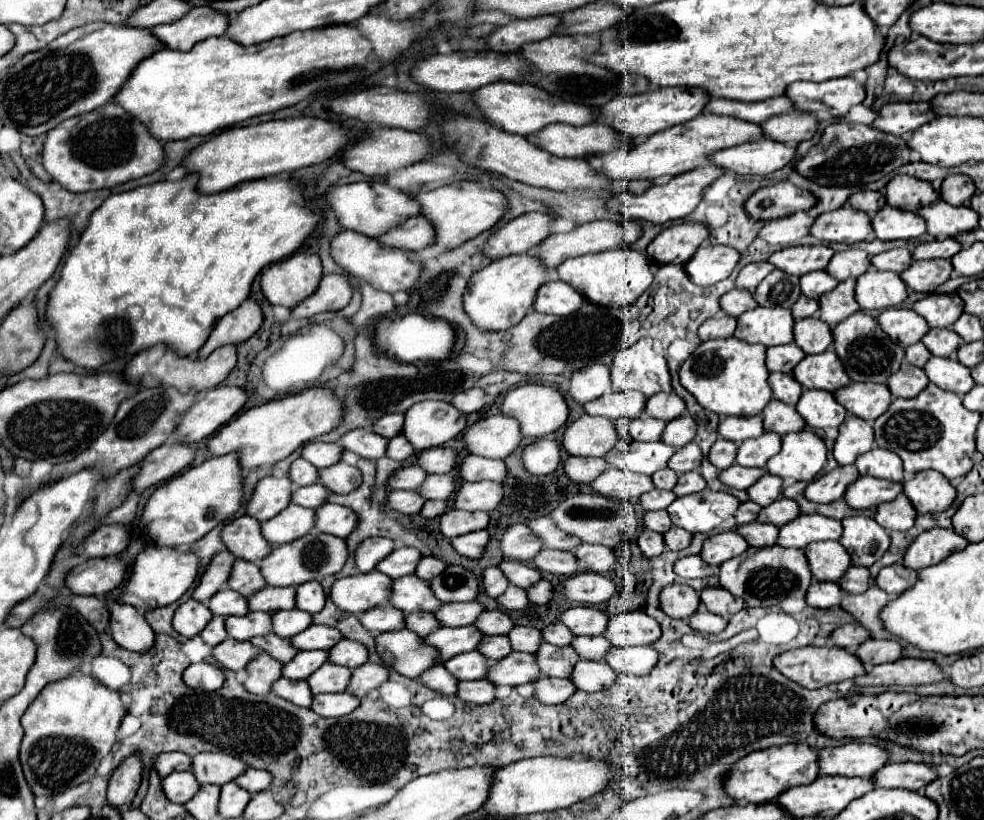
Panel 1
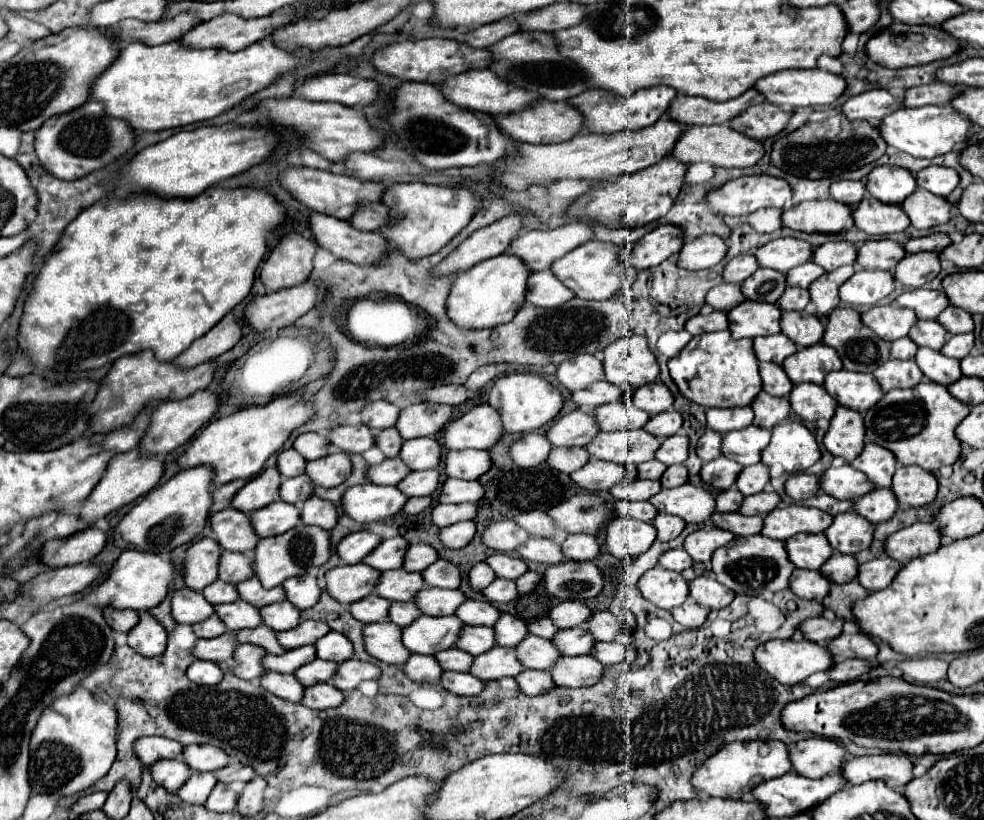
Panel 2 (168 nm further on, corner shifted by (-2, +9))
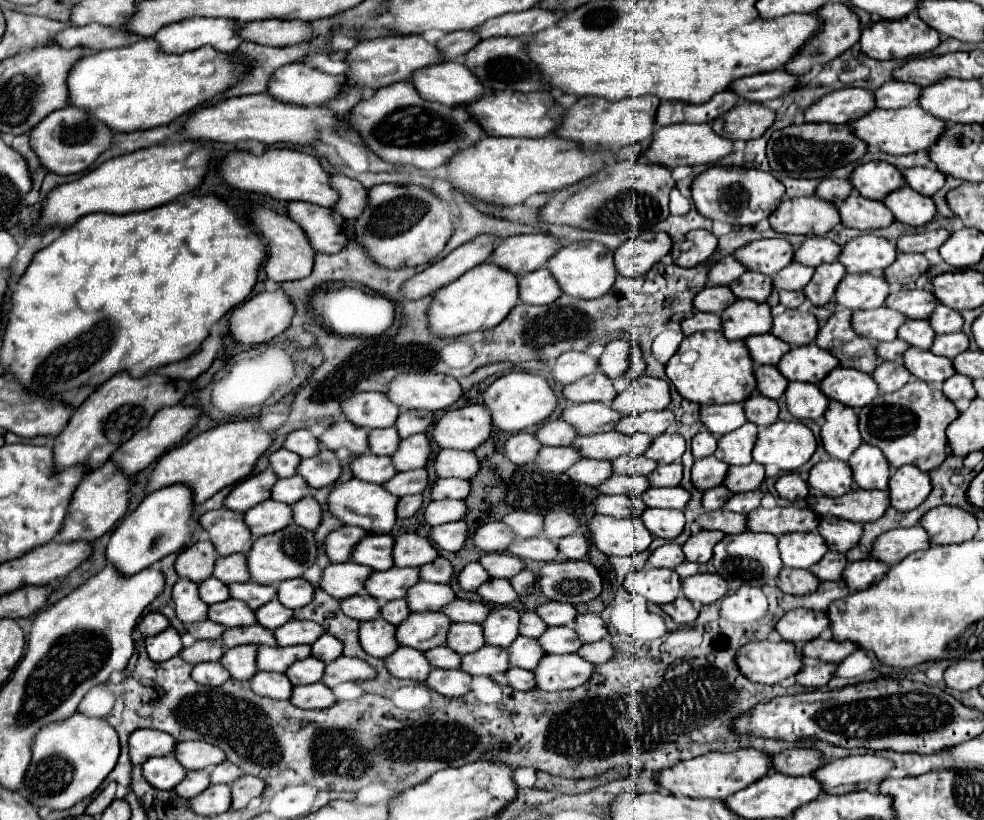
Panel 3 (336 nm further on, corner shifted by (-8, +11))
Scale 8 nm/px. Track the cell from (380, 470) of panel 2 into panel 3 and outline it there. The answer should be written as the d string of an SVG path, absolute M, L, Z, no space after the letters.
M361 454L353 458L351 472L355 478L373 484L385 484L391 476L397 474L389 456L375 456L375 454Z

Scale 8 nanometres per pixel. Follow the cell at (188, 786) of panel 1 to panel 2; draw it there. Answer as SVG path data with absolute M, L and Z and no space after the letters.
M183 760L155 762L149 770L153 772L153 780L169 792L177 792L191 774L191 768L185 766Z

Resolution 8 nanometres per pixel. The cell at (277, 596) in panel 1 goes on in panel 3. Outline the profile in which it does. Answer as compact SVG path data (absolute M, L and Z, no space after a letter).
M253 580L243 582L243 584L229 584L229 592L231 592L231 598L243 600L251 610L257 610L259 606L267 604L269 600L277 596L275 586L263 586Z

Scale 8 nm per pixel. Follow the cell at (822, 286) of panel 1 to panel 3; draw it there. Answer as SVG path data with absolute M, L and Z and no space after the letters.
M789 264L783 268L783 272L777 272L773 276L773 284L777 290L801 290L807 280L811 280L813 268L801 266L801 264Z

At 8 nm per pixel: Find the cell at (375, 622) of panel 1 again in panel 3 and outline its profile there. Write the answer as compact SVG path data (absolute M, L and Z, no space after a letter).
M355 594L355 596L349 596L349 598L341 600L341 610L349 618L365 622L365 620L373 620L373 618L379 616L381 604L373 596Z

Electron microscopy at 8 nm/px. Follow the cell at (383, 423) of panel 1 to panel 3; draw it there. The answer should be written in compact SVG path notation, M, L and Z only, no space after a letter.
M357 392L343 402L343 414L361 428L387 428L395 425L399 408L381 392Z

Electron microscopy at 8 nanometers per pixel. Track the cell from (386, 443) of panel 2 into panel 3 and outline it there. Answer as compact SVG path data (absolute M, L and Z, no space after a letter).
M377 428L369 432L369 450L377 456L391 456L391 452L397 450L401 438L397 434L397 428Z

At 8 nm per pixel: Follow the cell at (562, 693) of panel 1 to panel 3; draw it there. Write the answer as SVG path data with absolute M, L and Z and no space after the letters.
M509 668L505 672L507 680L509 680L509 686L515 688L515 690L533 690L535 688L535 676L533 672L529 670L523 670L523 668Z

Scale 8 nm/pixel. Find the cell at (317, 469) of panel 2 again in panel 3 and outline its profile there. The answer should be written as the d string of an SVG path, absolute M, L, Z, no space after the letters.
M321 448L319 454L315 454L313 458L305 458L299 462L297 474L303 476L311 488L323 488L331 486L339 478L341 466L335 452Z

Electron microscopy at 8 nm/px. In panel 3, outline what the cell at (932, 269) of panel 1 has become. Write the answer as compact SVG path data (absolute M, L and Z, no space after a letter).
M899 254L895 264L891 264L885 270L889 284L907 286L909 282L915 282L923 272L927 272L929 262L923 254Z

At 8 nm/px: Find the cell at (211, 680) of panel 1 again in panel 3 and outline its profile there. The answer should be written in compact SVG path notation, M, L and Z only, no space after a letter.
M201 662L199 666L193 666L191 678L193 678L197 684L217 688L217 686L221 686L223 682L227 682L231 676L229 676L229 672L227 672L219 662Z

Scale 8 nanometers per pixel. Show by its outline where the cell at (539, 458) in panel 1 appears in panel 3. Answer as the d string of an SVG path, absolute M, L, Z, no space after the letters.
M519 432L519 434L513 434L505 442L505 456L513 464L529 464L529 462L535 460L539 448L541 448L541 444L539 444L539 440L533 434Z

